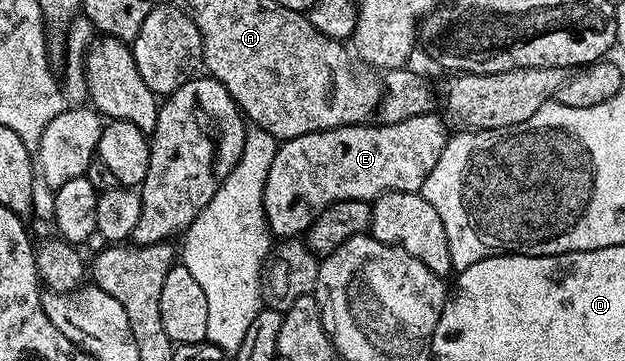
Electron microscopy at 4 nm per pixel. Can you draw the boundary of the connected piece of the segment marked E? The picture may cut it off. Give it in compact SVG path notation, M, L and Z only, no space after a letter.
M429 113L397 123L355 123L283 140L270 173L266 173L264 212L269 231L287 241L303 236L316 218L338 201L375 201L385 191L419 192L450 138L445 120L437 115Z

